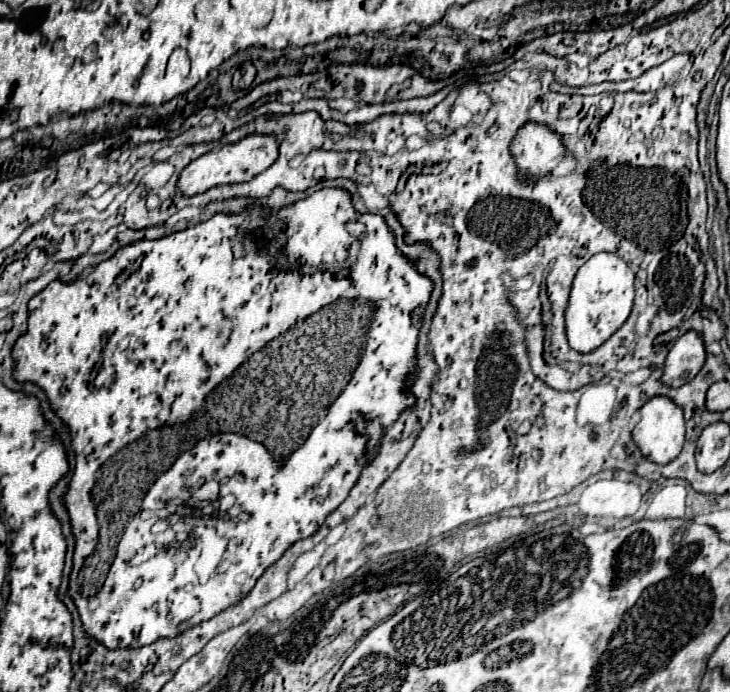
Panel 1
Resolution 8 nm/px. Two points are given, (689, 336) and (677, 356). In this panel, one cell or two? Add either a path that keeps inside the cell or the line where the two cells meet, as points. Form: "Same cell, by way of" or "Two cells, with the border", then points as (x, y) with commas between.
Same cell, by way of (685, 346)

